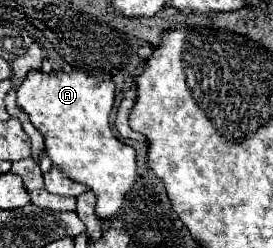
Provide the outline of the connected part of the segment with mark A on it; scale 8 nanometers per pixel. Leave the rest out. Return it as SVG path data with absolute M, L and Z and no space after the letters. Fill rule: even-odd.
M29 71L21 87L17 89L17 105L41 131L45 139L45 151L49 153L53 165L59 167L61 173L65 173L69 179L85 183L95 193L95 211L99 219L109 219L121 209L127 191L135 185L137 179L135 149L121 143L109 127L113 103L115 85L107 79L97 81L83 71Z

